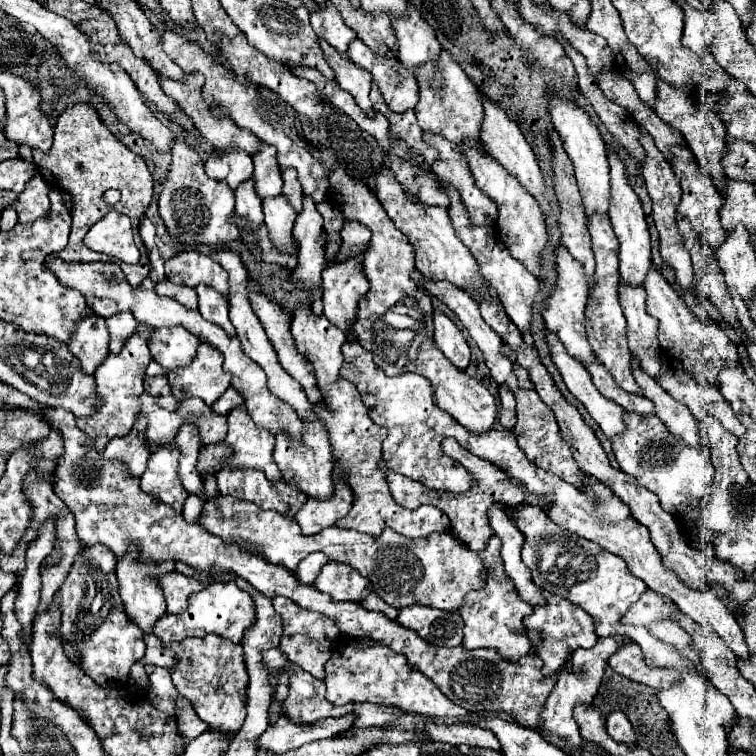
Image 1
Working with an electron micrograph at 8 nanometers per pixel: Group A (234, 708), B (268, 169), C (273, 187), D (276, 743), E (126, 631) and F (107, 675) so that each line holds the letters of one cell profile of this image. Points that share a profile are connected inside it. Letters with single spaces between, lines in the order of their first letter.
A
B C
D
E F

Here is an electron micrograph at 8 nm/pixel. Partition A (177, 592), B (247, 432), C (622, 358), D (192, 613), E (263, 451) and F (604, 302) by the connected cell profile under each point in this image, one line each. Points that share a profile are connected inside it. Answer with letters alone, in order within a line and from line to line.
A
B E
C F
D

